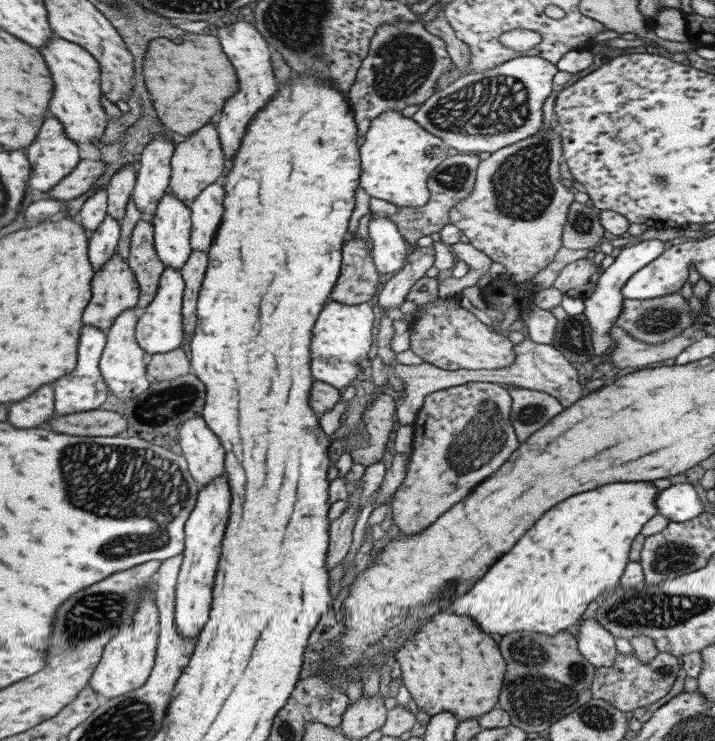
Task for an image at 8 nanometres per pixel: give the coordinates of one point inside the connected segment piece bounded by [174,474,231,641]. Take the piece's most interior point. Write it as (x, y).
(203, 530)

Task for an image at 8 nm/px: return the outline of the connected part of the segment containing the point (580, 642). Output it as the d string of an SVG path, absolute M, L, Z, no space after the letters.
M593 618L577 620L576 644L578 652L595 668L608 668L616 658L612 634L597 624Z

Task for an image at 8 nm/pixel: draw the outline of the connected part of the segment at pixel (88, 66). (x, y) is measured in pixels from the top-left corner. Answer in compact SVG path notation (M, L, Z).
M56 35L51 36L47 44L39 46L37 51L41 53L53 79L53 100L49 102L49 112L55 114L55 118L61 122L67 138L75 144L89 144L99 140L109 117L99 101L102 95L99 89L99 63L81 46Z

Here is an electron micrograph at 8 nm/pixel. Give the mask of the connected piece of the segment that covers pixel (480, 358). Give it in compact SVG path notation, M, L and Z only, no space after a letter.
M436 299L422 306L425 311L413 312L409 327L409 346L425 363L443 370L497 370L507 368L515 360L514 344L480 322L456 302Z

